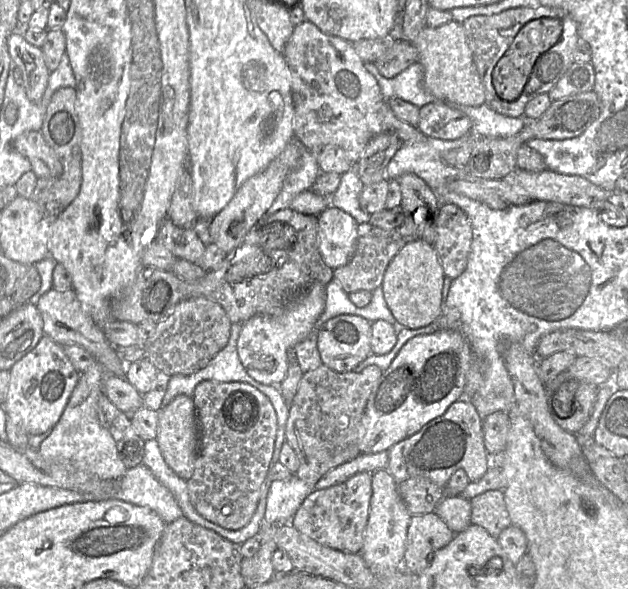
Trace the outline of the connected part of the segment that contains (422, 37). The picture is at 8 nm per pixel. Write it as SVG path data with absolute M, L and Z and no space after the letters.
M453 20L436 28L425 27L411 43L418 50L418 62L424 68L424 87L436 101L453 106L476 107L484 104L483 84L461 23Z

